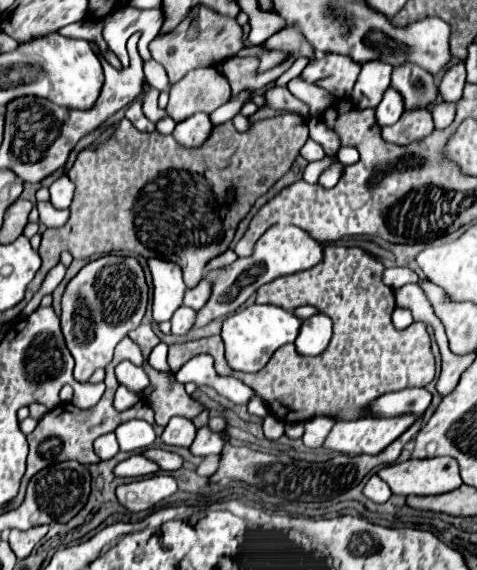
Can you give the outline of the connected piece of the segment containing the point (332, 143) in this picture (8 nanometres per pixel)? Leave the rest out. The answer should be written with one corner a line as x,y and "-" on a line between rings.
310,117
308,127
310,127
310,139
320,143
330,157
334,157
340,151
340,137
336,137
334,131
326,129
320,117

